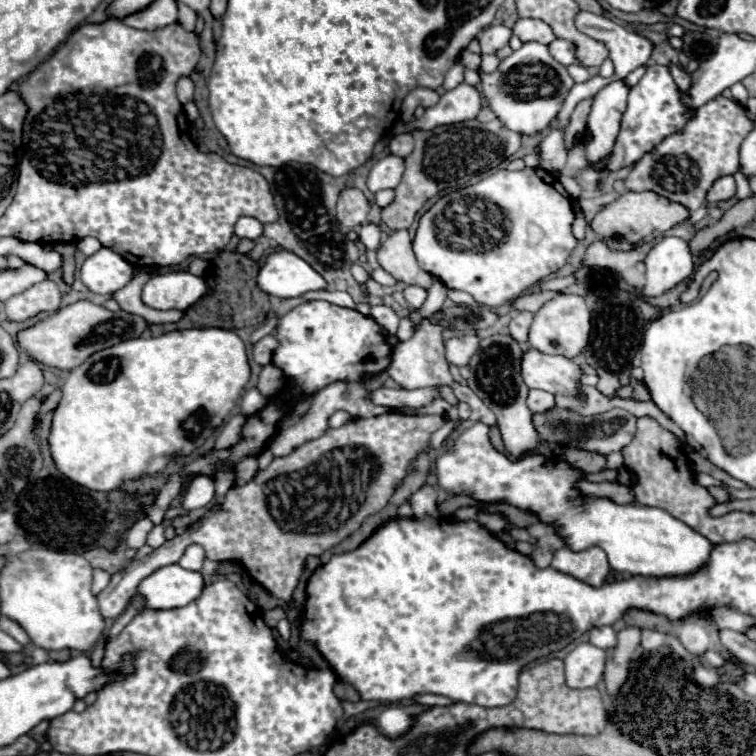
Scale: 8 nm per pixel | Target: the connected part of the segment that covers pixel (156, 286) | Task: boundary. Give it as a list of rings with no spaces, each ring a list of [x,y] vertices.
[[[190,272],[154,274],[142,288],[142,302],[154,310],[186,310],[206,292],[202,278]]]

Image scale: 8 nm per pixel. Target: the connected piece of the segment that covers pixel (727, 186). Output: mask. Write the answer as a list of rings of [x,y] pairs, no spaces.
[[[726,176],[726,178],[718,178],[718,182],[714,182],[714,186],[708,190],[708,196],[706,196],[706,202],[724,202],[724,200],[730,200],[736,192],[736,184],[734,184],[734,178],[732,176]]]

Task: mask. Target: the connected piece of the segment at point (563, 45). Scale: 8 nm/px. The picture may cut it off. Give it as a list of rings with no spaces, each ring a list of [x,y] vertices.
[[[554,40],[548,48],[550,48],[550,54],[554,56],[554,60],[558,60],[562,66],[570,66],[570,64],[576,62],[572,42],[568,42],[568,40]]]

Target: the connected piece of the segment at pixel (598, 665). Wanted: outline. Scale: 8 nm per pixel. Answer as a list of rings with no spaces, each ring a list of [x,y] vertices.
[[[582,642],[564,658],[564,664],[566,684],[570,688],[592,688],[602,680],[604,674],[604,650]]]

